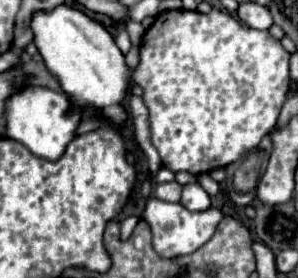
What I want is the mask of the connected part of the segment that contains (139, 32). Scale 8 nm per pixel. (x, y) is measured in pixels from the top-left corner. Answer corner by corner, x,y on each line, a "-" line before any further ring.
127,22
127,26
129,26
129,40
131,40
131,44
133,46
139,46
145,28
139,22

